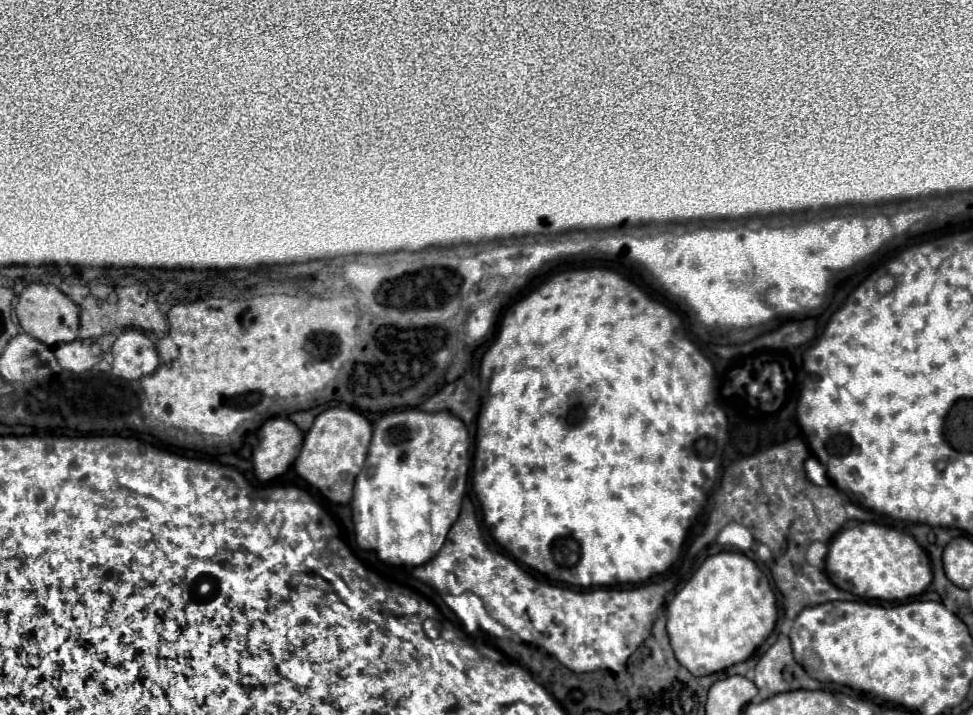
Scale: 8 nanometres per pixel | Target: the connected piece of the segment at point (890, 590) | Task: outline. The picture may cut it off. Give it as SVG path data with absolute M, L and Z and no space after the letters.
M871 522L847 527L831 539L825 571L839 589L845 589L866 601L905 601L921 595L933 579L927 553L910 534Z

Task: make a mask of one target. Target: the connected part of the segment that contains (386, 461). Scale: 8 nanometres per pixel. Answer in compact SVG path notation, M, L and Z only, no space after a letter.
M403 409L385 413L373 429L369 455L361 473L355 479L355 493L351 513L355 523L355 537L361 549L375 551L383 563L417 567L431 561L451 525L457 521L461 501L465 495L469 471L469 433L459 417L449 411L425 413L419 409Z

